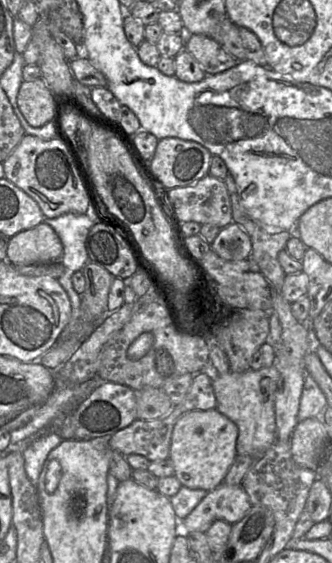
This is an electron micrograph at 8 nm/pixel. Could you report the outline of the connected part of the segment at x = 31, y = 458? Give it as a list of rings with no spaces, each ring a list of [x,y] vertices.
[[[51,432],[34,440],[23,450],[24,469],[28,479],[35,487],[47,455],[62,440],[57,433]]]

